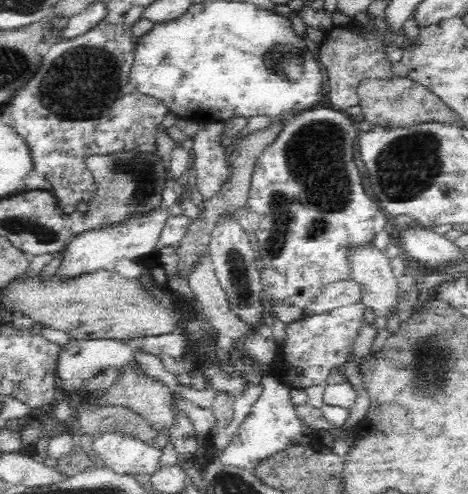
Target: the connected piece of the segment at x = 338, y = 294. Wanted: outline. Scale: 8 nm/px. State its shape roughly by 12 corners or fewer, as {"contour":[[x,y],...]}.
{"contour":[[352,280],[332,282],[303,309],[304,316],[326,314],[361,302]]}

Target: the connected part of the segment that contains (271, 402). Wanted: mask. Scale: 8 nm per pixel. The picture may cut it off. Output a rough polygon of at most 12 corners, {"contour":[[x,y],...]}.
{"contour":[[271,374],[215,460],[254,471],[290,442],[318,448],[319,432],[295,414]]}

